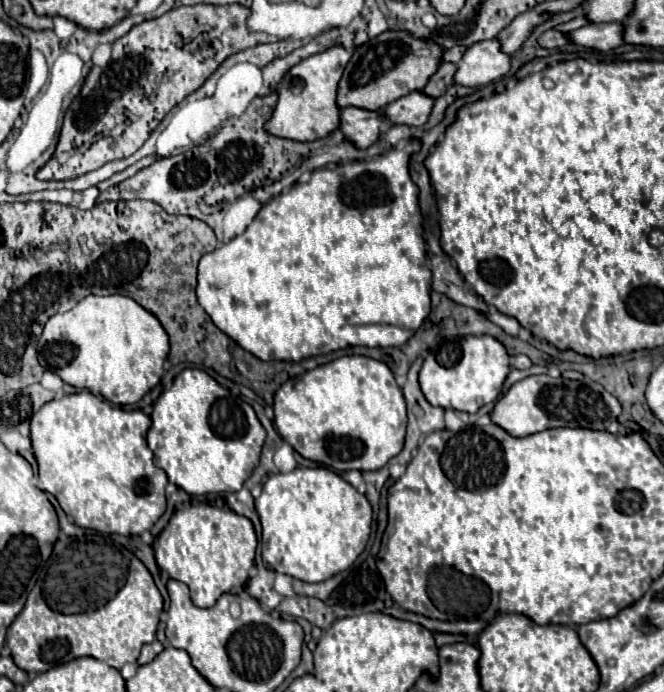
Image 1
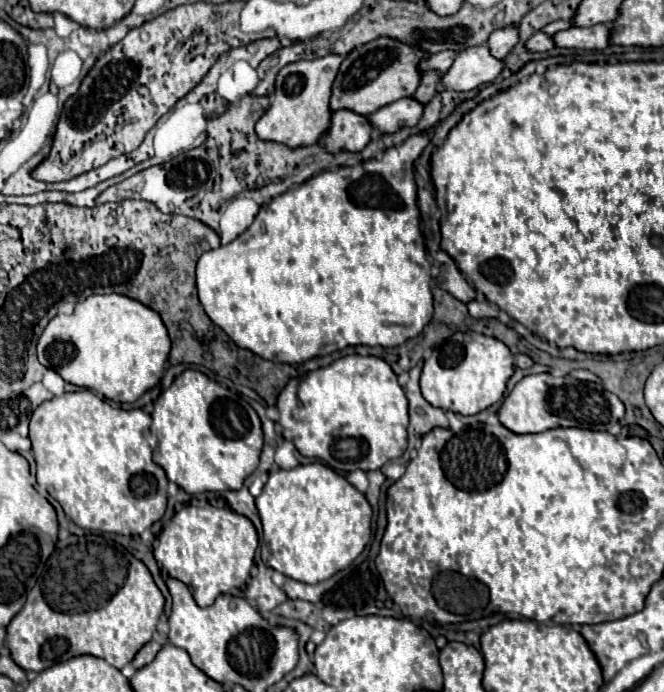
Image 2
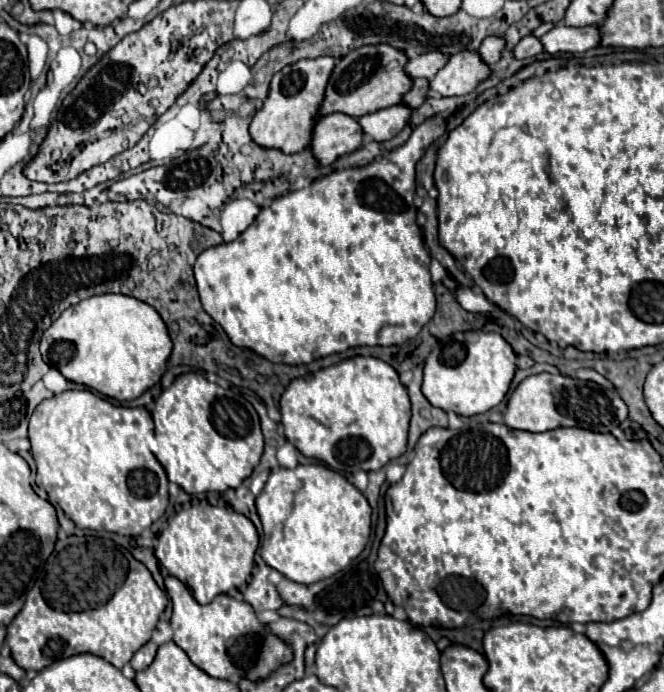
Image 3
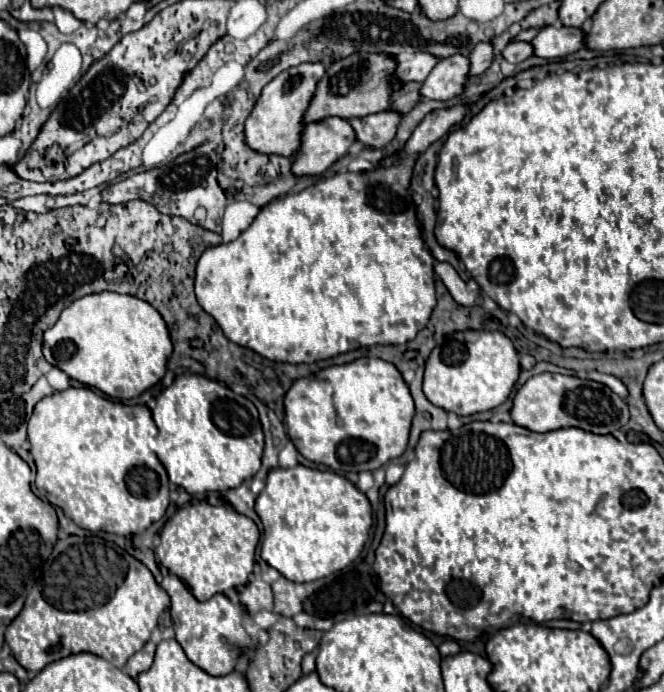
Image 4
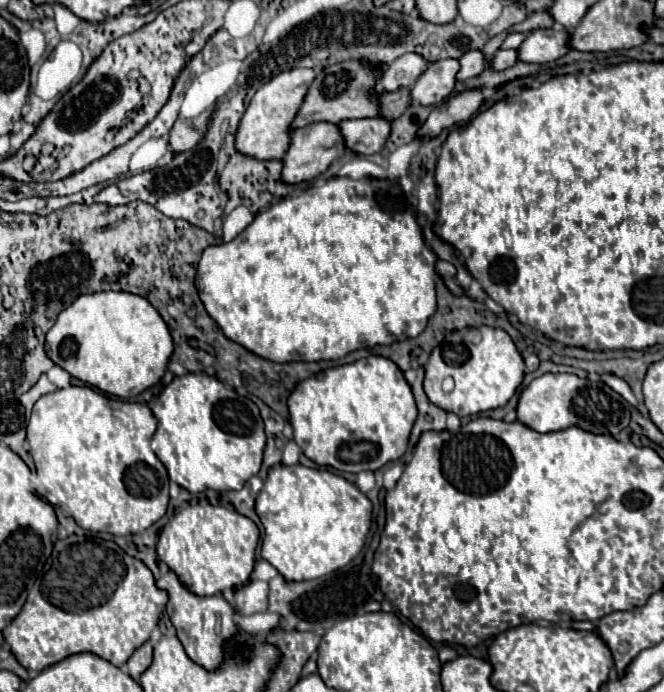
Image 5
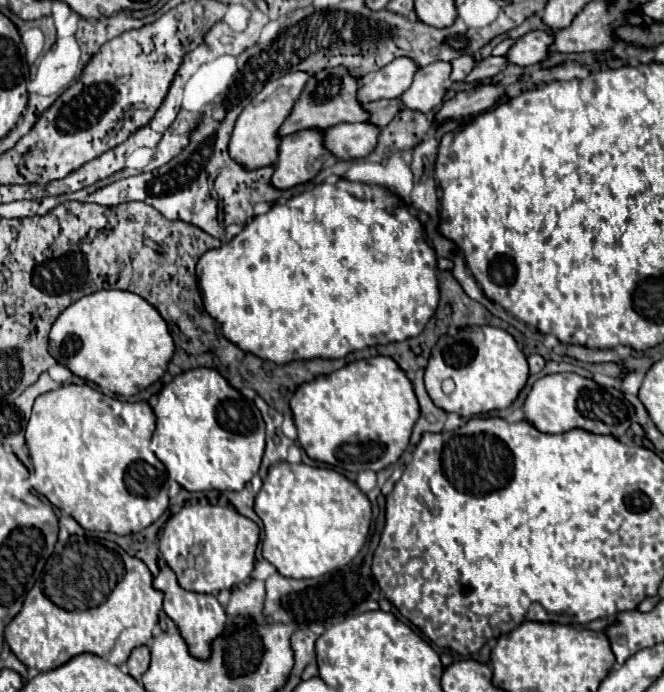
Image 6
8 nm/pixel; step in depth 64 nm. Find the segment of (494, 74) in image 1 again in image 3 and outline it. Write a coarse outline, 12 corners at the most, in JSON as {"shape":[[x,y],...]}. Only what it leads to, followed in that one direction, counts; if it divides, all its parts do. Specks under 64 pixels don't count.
{"shape":[[458,52],[430,92],[464,96],[488,76],[478,52]]}

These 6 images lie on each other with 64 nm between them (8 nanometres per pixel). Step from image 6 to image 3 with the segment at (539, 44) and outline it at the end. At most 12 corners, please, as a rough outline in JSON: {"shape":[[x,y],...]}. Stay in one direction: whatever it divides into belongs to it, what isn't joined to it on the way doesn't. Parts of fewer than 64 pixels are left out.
{"shape":[[554,24],[540,36],[548,54],[586,52],[600,44],[594,26]]}

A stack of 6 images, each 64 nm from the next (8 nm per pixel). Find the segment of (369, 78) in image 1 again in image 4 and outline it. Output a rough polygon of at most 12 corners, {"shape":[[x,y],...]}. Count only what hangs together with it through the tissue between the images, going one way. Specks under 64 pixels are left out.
{"shape":[[352,54],[316,86],[304,124],[388,110],[394,58]]}

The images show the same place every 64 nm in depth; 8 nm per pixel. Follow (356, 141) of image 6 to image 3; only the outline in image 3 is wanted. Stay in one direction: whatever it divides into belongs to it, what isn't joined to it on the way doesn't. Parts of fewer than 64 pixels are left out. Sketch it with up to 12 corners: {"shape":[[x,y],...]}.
{"shape":[[396,104],[358,118],[374,142],[394,138],[412,110]]}

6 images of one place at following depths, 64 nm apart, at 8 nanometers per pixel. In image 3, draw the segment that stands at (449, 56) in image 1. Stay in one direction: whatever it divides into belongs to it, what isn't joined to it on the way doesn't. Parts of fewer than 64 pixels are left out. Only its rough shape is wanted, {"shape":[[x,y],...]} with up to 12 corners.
{"shape":[[426,52],[404,64],[410,78],[432,78],[448,56]]}

